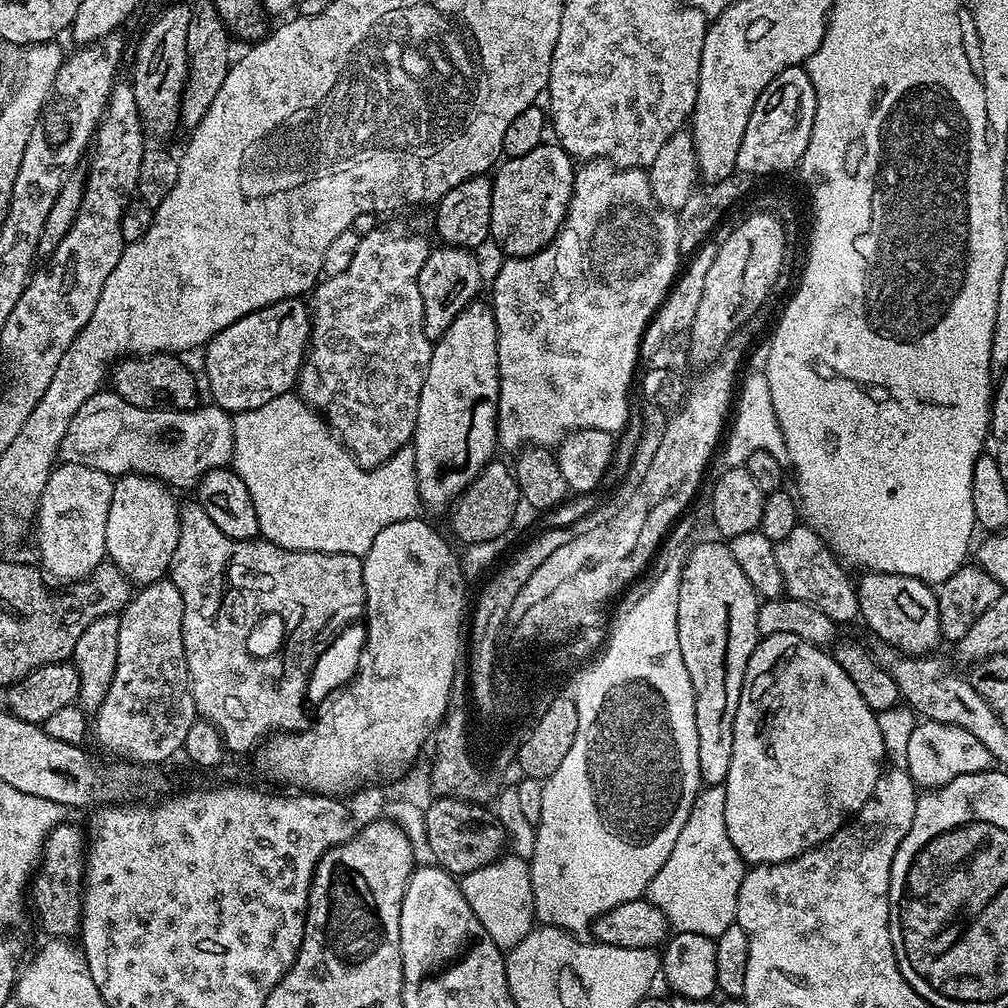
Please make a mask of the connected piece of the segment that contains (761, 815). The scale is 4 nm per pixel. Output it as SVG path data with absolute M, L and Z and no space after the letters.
M780 633L763 637L756 645L754 654L750 654L742 682L742 698L738 698L738 714L734 714L734 754L730 758L730 774L723 783L726 790L726 834L730 834L730 842L734 842L734 850L738 850L745 865L781 864L801 856L809 848L817 848L860 812L862 806L866 806L885 767L886 757L882 746L882 730L878 730L876 721L877 713L866 706L866 698L858 694L854 682L850 682L846 670L842 670L835 655L828 653L827 656L824 652L827 651L823 647L804 641L794 634Z

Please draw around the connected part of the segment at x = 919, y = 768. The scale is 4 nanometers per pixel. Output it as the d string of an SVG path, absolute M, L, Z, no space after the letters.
M933 720L917 723L914 734L910 734L910 746L906 749L906 758L908 775L924 790L931 790L962 774L989 771L994 764L990 750L986 750L986 746L982 746L982 742L978 742L978 738L970 734L970 730L962 730L958 726Z

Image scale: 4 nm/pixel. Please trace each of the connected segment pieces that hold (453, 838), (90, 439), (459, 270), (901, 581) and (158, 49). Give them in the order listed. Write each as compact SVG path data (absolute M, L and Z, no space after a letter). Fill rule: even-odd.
M435 797L432 802L425 807L425 822L437 867L463 876L500 858L507 836L499 819L487 807L454 797Z
M101 390L95 392L90 398L86 398L86 402L82 402L82 406L78 406L78 410L74 414L74 418L68 424L66 434L61 440L59 459L67 464L81 464L83 467L93 467L95 470L104 471L110 477L119 478L132 474L143 474L151 476L165 485L176 488L188 488L188 490L195 489L196 485L203 480L204 475L210 470L215 468L227 468L232 463L232 451L234 450L234 426L232 425L232 416L229 413L223 412L220 408L217 408L215 404L208 402L206 406L197 406L188 412L177 412L174 408L139 408L134 406L130 402L126 402L121 396L118 395L115 390Z
M451 246L433 247L426 258L426 266L422 266L422 274L418 274L418 290L422 294L422 314L424 329L429 340L435 342L443 332L462 314L464 307L477 299L480 293L480 264L476 261L477 253L466 248Z
M865 571L864 576L855 585L859 619L868 623L868 628L878 636L885 645L911 656L927 656L937 651L936 643L941 643L940 619L938 618L938 598L933 585L924 584L918 578L910 578L902 574L886 574L885 572Z
M172 4L164 8L148 24L136 48L136 65L132 68L130 83L134 102L138 102L140 118L145 129L156 136L168 136L180 124L180 99L188 81L186 30L190 30L191 7Z

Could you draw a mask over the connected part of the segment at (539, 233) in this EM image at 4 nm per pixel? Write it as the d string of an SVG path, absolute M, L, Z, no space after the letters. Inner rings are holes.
M540 143L536 149L522 157L505 159L492 180L490 236L493 241L496 239L505 257L532 256L542 250L555 238L566 218L572 187L576 181L577 165L559 143L551 143Z

